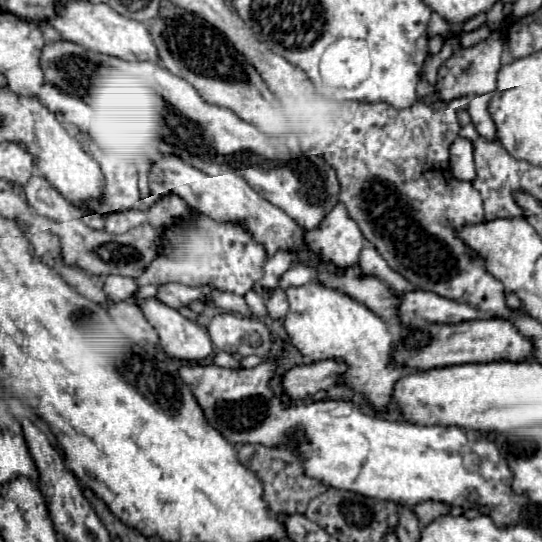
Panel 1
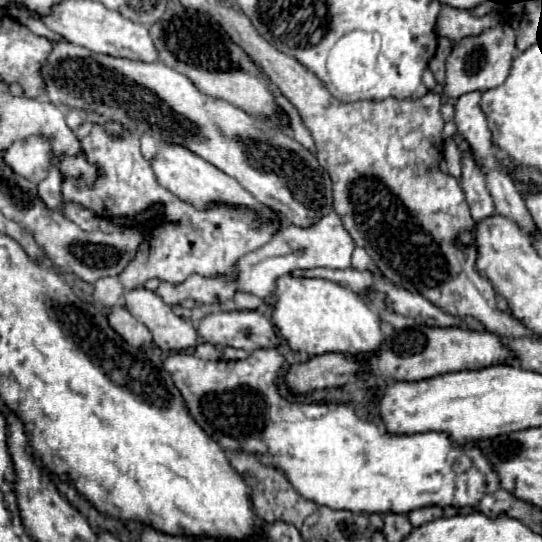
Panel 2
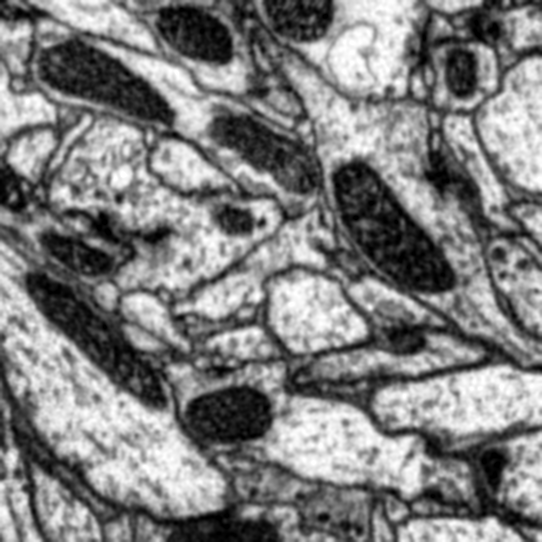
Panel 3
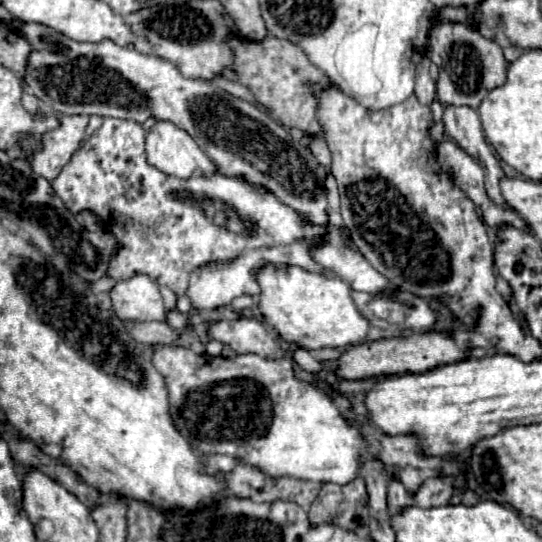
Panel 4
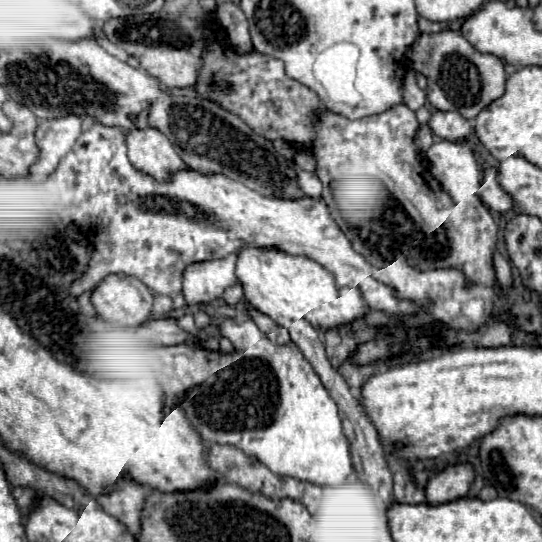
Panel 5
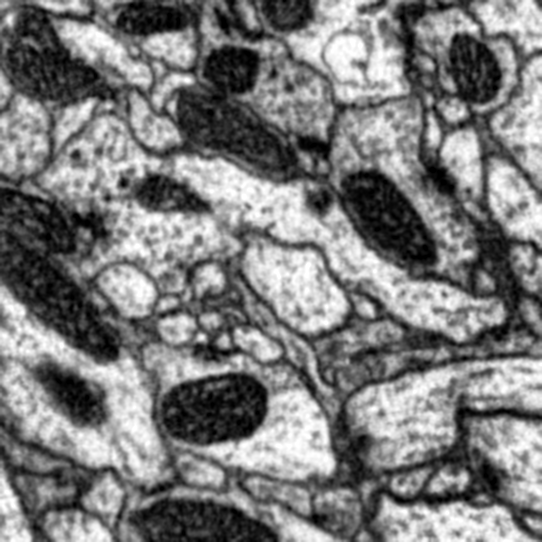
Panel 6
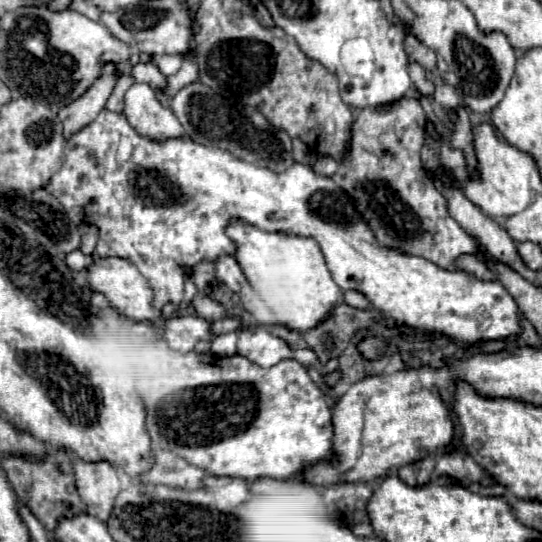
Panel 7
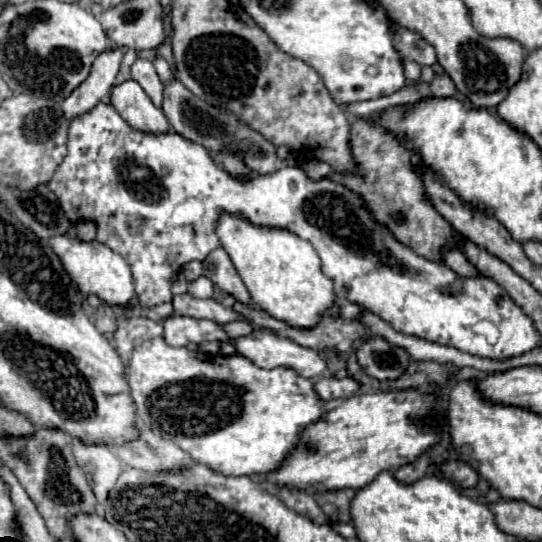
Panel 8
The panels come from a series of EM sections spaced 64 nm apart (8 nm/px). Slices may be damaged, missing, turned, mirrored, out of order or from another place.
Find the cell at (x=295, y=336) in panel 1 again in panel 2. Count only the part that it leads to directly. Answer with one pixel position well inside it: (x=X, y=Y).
(x=315, y=314)

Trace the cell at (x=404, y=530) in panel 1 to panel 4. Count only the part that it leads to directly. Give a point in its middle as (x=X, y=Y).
(x=398, y=496)

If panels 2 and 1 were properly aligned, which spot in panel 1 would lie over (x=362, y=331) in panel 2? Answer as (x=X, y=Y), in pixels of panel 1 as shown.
(x=365, y=332)

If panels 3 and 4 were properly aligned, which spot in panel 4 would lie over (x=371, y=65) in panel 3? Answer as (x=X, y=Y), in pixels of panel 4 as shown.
(x=379, y=67)

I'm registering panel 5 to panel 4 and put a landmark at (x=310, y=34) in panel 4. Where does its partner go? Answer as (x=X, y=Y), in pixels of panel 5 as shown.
(x=288, y=51)

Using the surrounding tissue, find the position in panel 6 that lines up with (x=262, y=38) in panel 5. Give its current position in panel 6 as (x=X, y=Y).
(x=270, y=25)

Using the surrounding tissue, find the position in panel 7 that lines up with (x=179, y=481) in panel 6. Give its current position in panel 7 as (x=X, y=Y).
(x=175, y=486)

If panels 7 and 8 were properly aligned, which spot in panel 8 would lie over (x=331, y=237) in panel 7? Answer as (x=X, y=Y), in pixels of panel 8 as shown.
(x=328, y=240)

